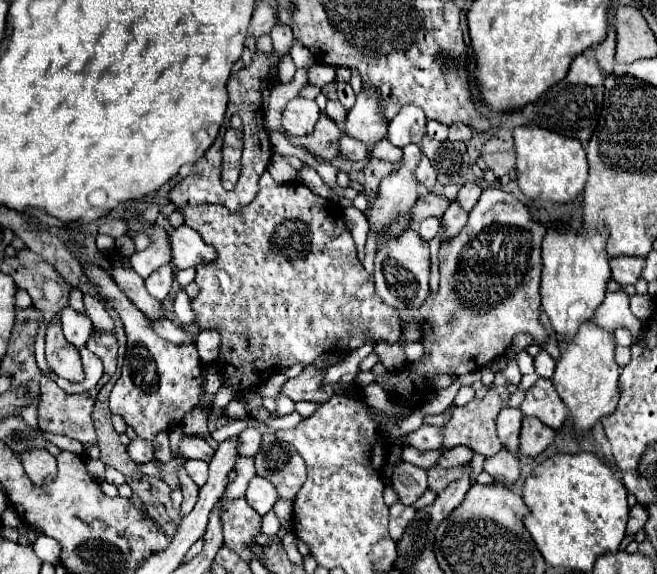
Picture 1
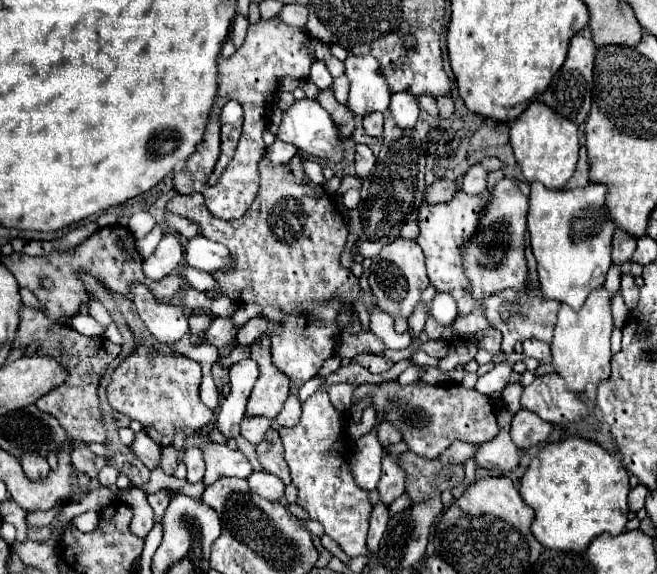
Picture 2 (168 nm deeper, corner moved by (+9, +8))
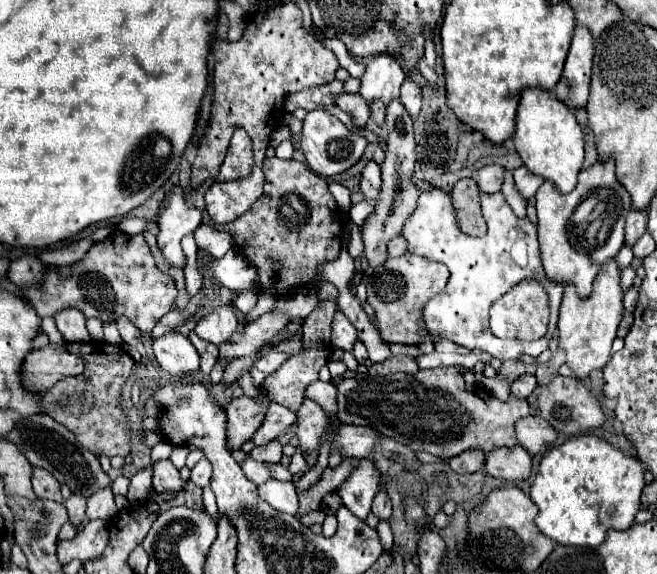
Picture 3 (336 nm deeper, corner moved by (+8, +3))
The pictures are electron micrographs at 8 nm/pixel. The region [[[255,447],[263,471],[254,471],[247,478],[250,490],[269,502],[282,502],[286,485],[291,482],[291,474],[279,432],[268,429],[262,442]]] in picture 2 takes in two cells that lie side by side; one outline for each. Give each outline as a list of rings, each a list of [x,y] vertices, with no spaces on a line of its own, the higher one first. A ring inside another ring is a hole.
[[[268,429],[263,436],[262,442],[255,445],[259,464],[263,466],[263,471],[274,474],[282,480],[283,485],[291,482],[291,474],[288,463],[285,460],[285,450],[278,431]]]
[[[254,471],[249,476],[248,482],[250,490],[255,495],[261,496],[269,502],[282,502],[286,485],[274,474],[265,471]]]

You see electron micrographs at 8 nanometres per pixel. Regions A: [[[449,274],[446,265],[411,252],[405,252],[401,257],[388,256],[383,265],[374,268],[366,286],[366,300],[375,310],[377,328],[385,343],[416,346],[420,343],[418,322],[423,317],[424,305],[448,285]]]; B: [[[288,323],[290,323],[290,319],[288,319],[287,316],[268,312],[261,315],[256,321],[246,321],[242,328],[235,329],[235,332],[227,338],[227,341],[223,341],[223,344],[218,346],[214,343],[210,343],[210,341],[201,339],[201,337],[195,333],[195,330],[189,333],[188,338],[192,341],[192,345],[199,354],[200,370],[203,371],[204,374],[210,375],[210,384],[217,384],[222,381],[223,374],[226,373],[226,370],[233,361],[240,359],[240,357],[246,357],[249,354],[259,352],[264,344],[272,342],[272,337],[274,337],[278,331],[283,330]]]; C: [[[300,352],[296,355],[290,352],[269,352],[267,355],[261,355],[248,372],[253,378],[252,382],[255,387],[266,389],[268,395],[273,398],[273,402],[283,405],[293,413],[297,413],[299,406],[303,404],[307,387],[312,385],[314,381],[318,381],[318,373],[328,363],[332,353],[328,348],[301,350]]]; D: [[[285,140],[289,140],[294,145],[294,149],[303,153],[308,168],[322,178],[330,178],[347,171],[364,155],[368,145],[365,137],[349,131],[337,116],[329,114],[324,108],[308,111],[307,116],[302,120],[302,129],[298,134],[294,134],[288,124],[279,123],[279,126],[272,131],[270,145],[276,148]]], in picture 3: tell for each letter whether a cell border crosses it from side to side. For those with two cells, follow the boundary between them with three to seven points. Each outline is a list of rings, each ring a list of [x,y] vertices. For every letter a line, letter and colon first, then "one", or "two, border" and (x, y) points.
A: one
B: two, border (218, 346), (217, 359), (209, 374)
C: two, border (292, 354), (265, 378), (261, 386)
D: one

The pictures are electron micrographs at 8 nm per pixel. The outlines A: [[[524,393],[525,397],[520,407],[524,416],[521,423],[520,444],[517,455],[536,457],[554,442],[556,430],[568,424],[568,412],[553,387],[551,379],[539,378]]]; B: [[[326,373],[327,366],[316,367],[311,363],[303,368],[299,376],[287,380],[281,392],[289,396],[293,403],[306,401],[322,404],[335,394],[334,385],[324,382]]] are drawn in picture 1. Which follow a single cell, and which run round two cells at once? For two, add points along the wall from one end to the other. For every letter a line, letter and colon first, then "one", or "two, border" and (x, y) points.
A: two, border (524, 416), (538, 417), (555, 431)
B: one

